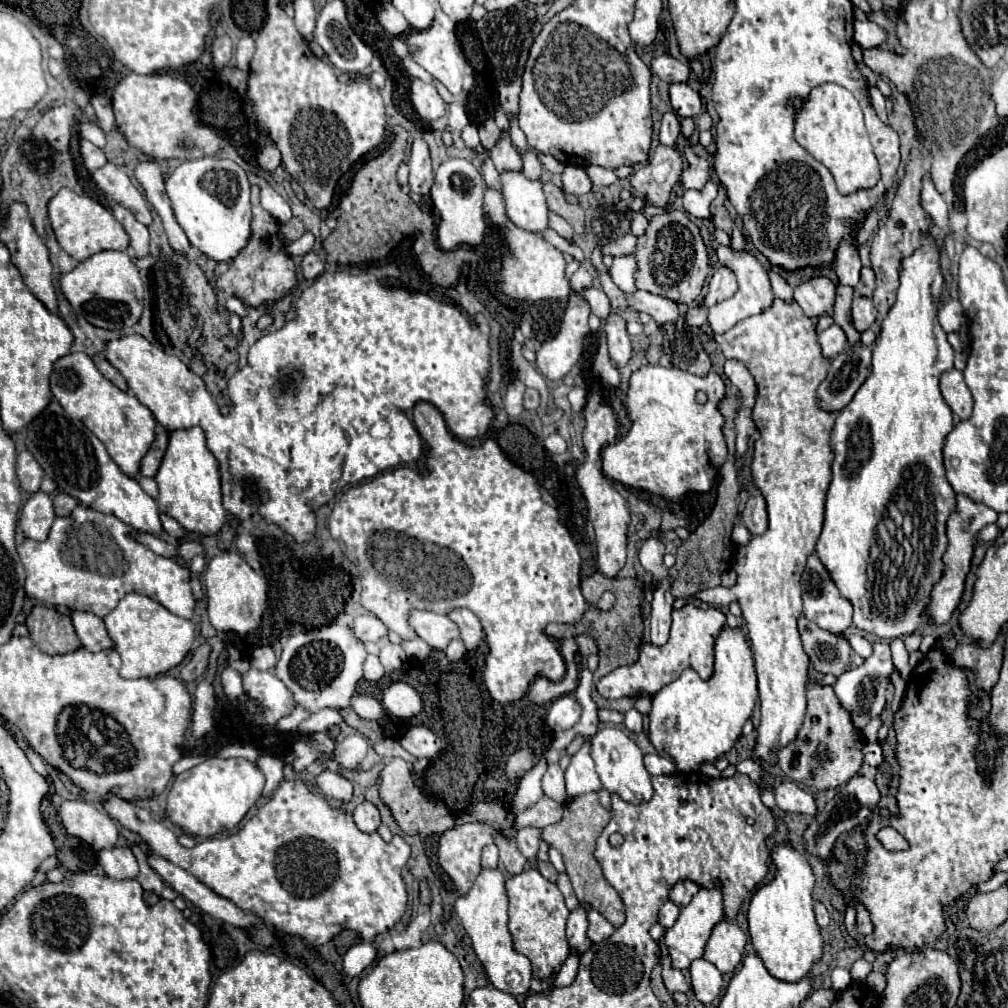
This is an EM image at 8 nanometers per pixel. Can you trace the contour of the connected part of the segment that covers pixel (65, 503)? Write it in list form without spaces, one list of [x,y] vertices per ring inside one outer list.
[[[60,492],[60,494],[54,496],[54,510],[56,510],[58,516],[68,516],[68,514],[74,510],[76,504],[78,504],[78,502],[76,502],[72,496],[64,494],[64,492]]]

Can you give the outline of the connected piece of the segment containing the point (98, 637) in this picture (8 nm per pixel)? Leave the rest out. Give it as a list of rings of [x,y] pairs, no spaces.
[[[72,612],[72,622],[82,646],[90,652],[100,652],[112,648],[112,640],[106,632],[104,620],[90,612]]]

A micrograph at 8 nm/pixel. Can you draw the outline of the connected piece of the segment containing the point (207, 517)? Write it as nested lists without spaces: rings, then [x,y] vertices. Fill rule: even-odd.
[[[202,428],[172,430],[168,434],[168,448],[158,468],[158,508],[178,520],[186,530],[200,534],[214,534],[226,520],[220,494],[220,468],[214,454],[206,448],[206,434]]]

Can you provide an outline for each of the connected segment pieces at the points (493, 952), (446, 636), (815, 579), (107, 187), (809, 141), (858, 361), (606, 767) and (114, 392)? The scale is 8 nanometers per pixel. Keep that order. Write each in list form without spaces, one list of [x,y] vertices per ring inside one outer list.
[[[484,868],[466,896],[460,896],[454,904],[454,912],[462,920],[466,934],[472,938],[472,948],[480,958],[490,982],[510,994],[526,994],[532,980],[530,960],[512,948],[512,936],[508,932],[508,896],[504,888],[504,874],[500,868]]]
[[[412,610],[408,618],[410,626],[430,648],[446,650],[448,642],[458,638],[458,626],[444,614],[436,614],[430,610]]]
[[[810,554],[802,574],[802,602],[804,616],[814,620],[822,630],[840,636],[852,624],[852,606],[840,598],[838,588],[830,580],[826,568],[816,554]]]
[[[106,164],[100,170],[96,170],[92,174],[92,180],[98,184],[98,188],[116,204],[122,204],[124,208],[130,208],[136,216],[138,222],[142,224],[150,224],[152,216],[150,216],[150,208],[146,204],[146,198],[132,186],[130,178],[114,164]]]
[[[822,84],[806,98],[792,98],[790,106],[794,108],[796,142],[832,172],[838,192],[854,194],[858,190],[870,190],[878,184],[878,160],[868,140],[864,120],[860,118],[860,104],[850,90],[838,84]]]
[[[858,342],[834,356],[826,380],[818,386],[820,406],[824,410],[842,410],[854,398],[862,380],[866,380],[866,372],[870,372],[870,352],[868,346]]]
[[[606,726],[606,728],[598,730],[590,738],[590,744],[592,744],[590,756],[596,762],[596,772],[598,772],[598,776],[600,776],[606,790],[618,794],[620,798],[624,798],[632,804],[640,804],[640,802],[644,802],[652,796],[654,790],[652,790],[652,784],[650,784],[650,774],[642,764],[644,754],[620,728]]]
[[[74,352],[58,358],[50,374],[50,390],[60,402],[66,415],[86,424],[86,428],[106,446],[112,460],[128,476],[136,474],[140,468],[142,456],[148,452],[154,440],[154,416],[152,412],[138,402],[130,392],[122,392],[110,380],[106,380],[94,366],[92,358],[84,352]]]

